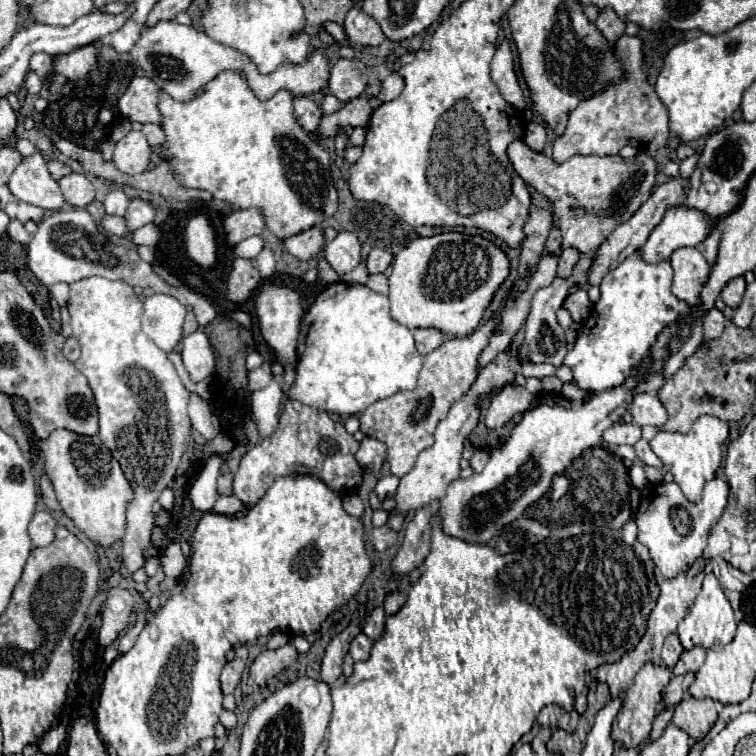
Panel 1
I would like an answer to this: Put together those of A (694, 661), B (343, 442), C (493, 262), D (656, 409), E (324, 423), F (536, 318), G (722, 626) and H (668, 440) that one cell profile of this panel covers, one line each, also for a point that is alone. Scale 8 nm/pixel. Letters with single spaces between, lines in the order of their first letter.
A
B E
C
D
F
G
H

